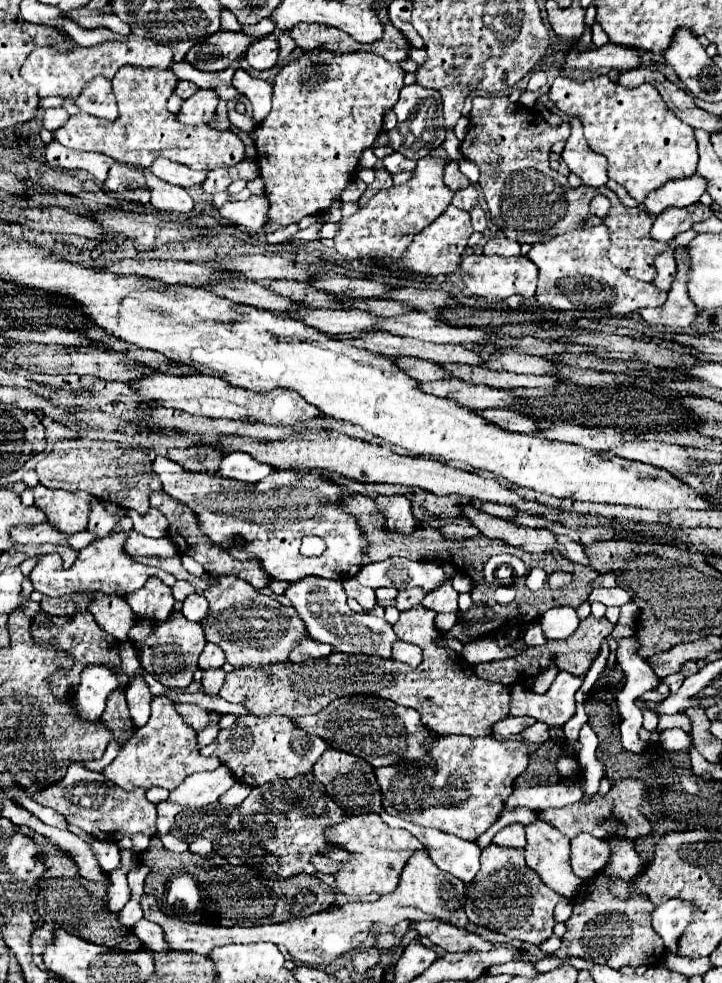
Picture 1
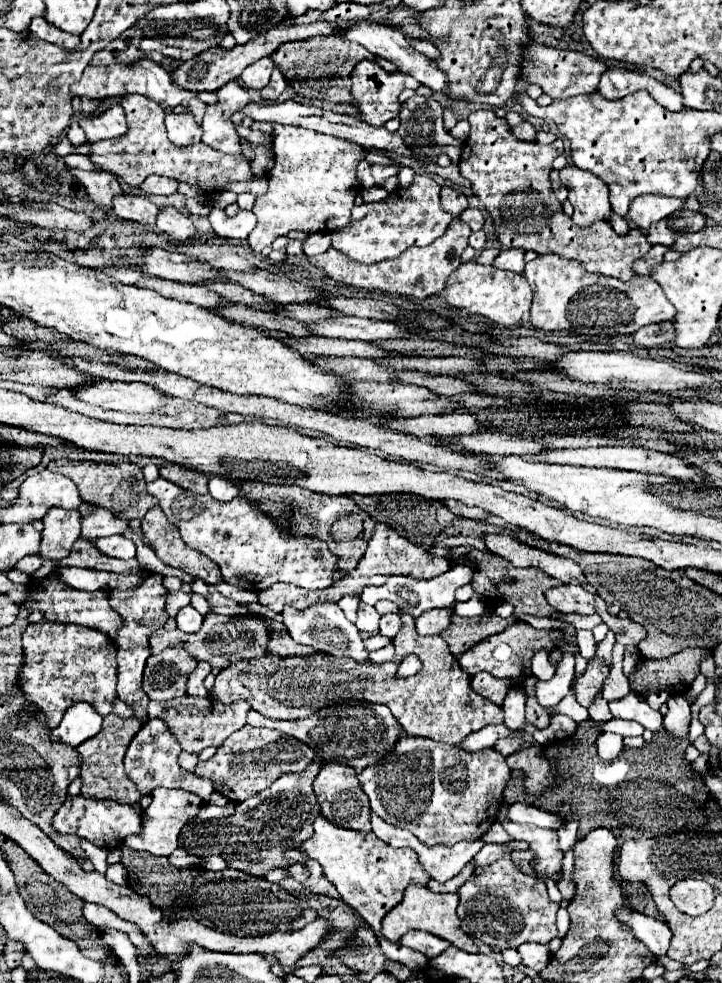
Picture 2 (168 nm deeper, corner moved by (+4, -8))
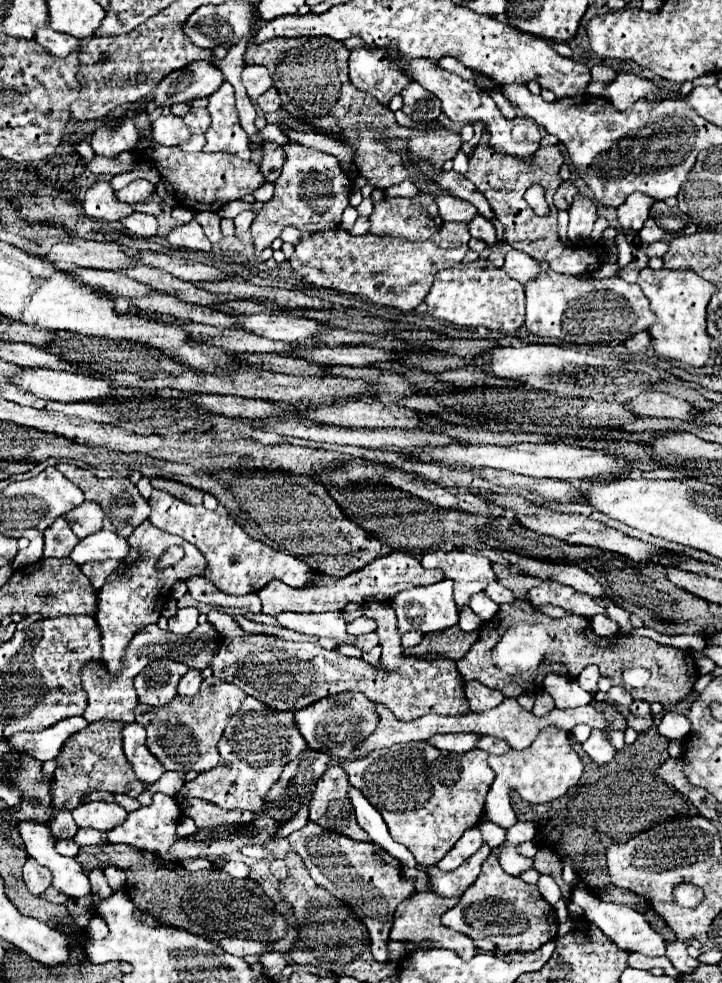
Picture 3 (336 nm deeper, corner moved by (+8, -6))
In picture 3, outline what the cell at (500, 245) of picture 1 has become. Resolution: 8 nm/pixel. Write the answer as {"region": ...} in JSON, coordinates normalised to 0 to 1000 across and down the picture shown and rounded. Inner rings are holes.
{"region":[[[706,254],[701,258],[698,277],[704,281],[709,281],[712,285],[720,285],[723,289],[729,289],[731,285],[740,285],[751,275],[748,275],[748,269],[742,264],[737,264],[731,258],[726,258],[720,254]]]}

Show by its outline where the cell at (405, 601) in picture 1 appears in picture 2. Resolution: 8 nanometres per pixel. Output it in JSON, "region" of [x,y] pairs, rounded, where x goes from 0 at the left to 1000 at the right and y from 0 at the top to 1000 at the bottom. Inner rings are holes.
{"region":[[[532,625],[526,629],[526,645],[537,647],[537,649],[546,649],[546,645],[554,641],[554,625]]]}

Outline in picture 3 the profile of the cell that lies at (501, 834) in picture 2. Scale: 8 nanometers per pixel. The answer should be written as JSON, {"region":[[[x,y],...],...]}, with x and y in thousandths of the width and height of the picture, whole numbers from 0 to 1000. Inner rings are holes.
{"region":[[[679,869],[673,873],[662,895],[640,909],[637,918],[612,932],[612,940],[645,950],[654,956],[679,956],[687,962],[684,970],[693,975],[701,975],[701,970],[706,968],[740,968],[751,960],[767,956],[773,946],[767,924],[751,914],[745,901],[704,891],[693,883],[687,869]]]}

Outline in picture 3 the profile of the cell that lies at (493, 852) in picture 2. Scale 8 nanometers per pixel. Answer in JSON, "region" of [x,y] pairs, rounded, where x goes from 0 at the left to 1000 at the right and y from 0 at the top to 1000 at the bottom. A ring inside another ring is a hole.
{"region":[[[668,861],[657,871],[651,871],[640,881],[634,881],[626,887],[609,887],[609,883],[596,885],[598,891],[598,903],[607,911],[640,911],[643,905],[662,893],[668,877],[679,871],[679,861]]]}

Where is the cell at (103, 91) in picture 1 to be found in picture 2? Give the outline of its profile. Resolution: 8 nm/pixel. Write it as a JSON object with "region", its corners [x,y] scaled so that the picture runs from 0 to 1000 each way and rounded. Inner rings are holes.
{"region":[[[163,106],[152,108],[150,112],[144,112],[144,114],[133,116],[133,118],[125,118],[122,122],[111,122],[108,126],[119,134],[119,140],[125,144],[161,140],[161,138],[175,136],[175,132],[177,132],[172,112]]]}

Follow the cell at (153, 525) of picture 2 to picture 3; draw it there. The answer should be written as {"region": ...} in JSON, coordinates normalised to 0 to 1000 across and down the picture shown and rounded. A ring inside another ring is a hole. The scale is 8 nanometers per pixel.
{"region":[[[208,529],[197,531],[191,537],[177,547],[180,562],[172,570],[166,570],[166,576],[147,588],[147,594],[136,602],[136,623],[133,623],[133,633],[141,643],[141,671],[147,673],[152,684],[166,684],[172,680],[169,675],[169,665],[183,647],[211,635],[219,633],[222,623],[224,623],[224,606],[233,606],[241,592],[247,590],[260,590],[263,586],[277,586],[285,578],[285,568],[274,562],[271,555],[260,553],[252,547],[244,547],[216,535],[208,533]],[[233,555],[252,555],[258,560],[258,566],[238,578],[230,580],[216,580],[216,572],[224,566],[224,562]]]}

